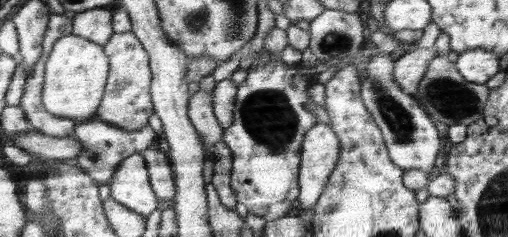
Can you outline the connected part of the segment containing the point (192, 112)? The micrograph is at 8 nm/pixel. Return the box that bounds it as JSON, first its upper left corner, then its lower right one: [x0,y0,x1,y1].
[187,89,225,149]

